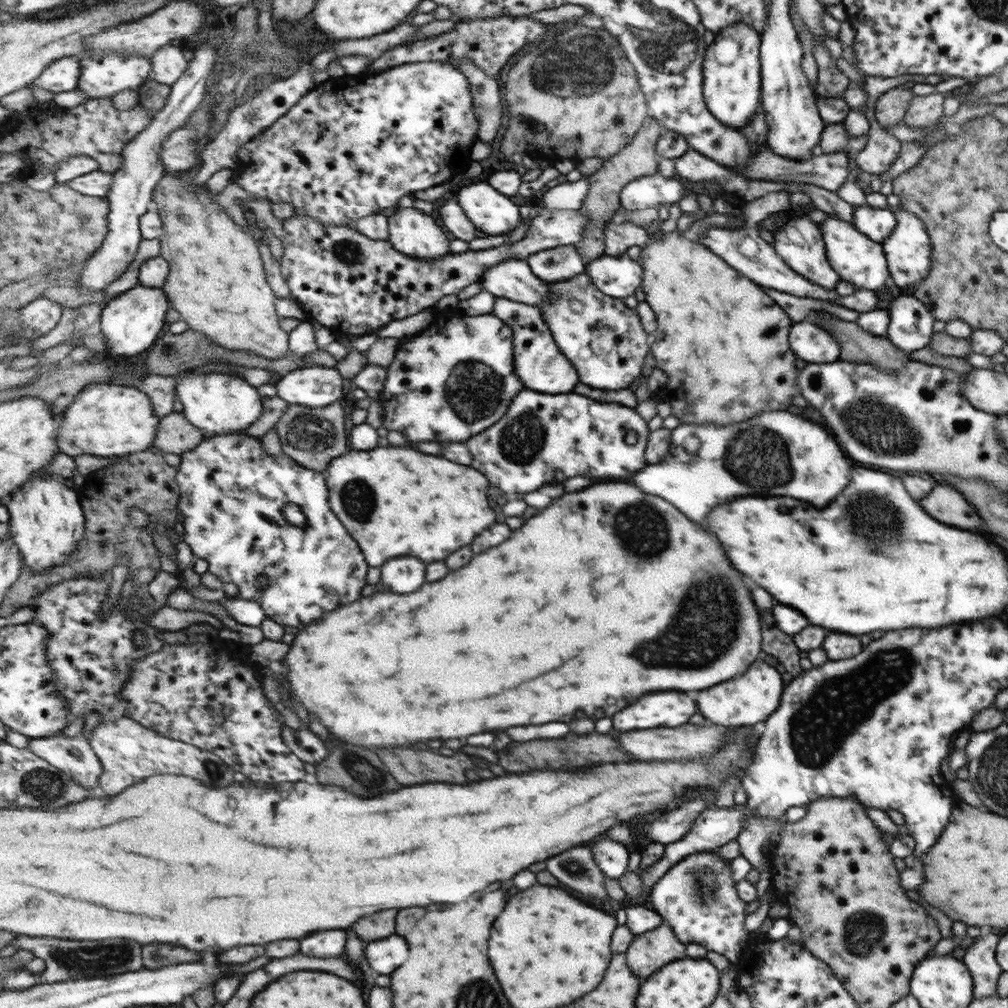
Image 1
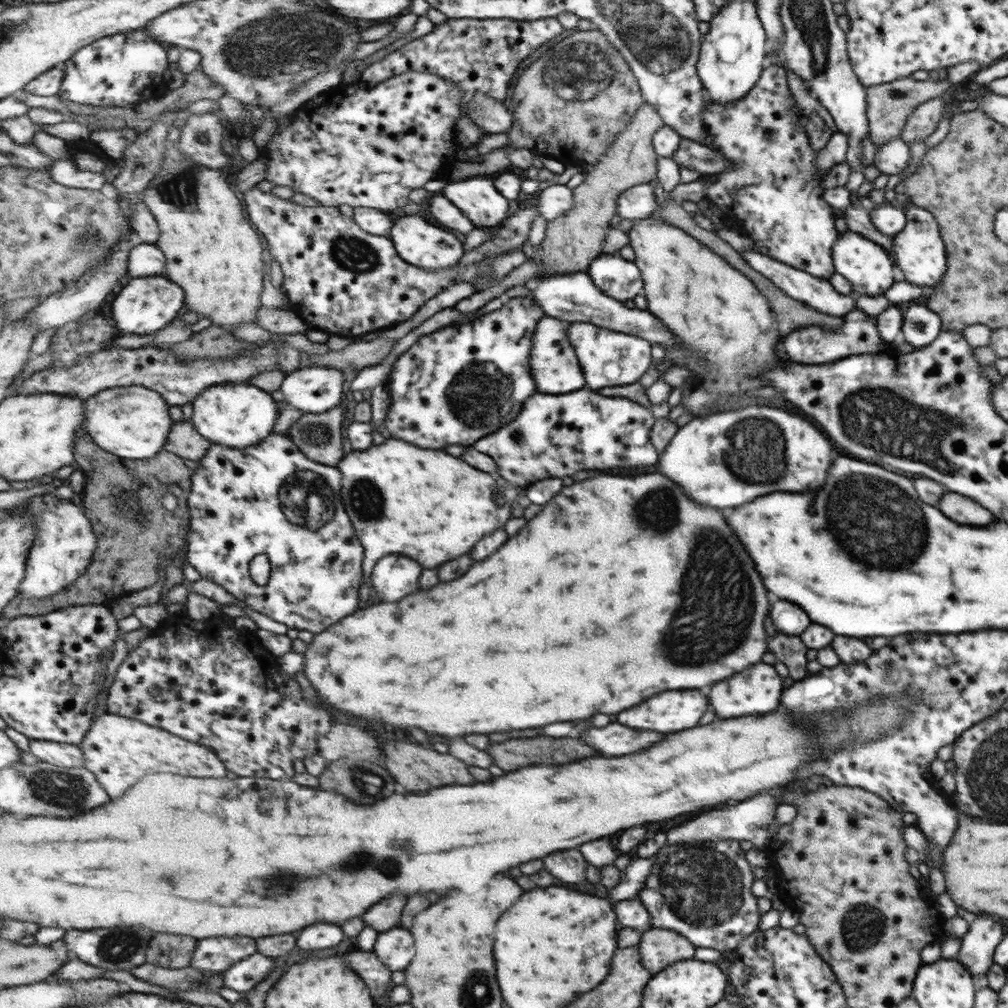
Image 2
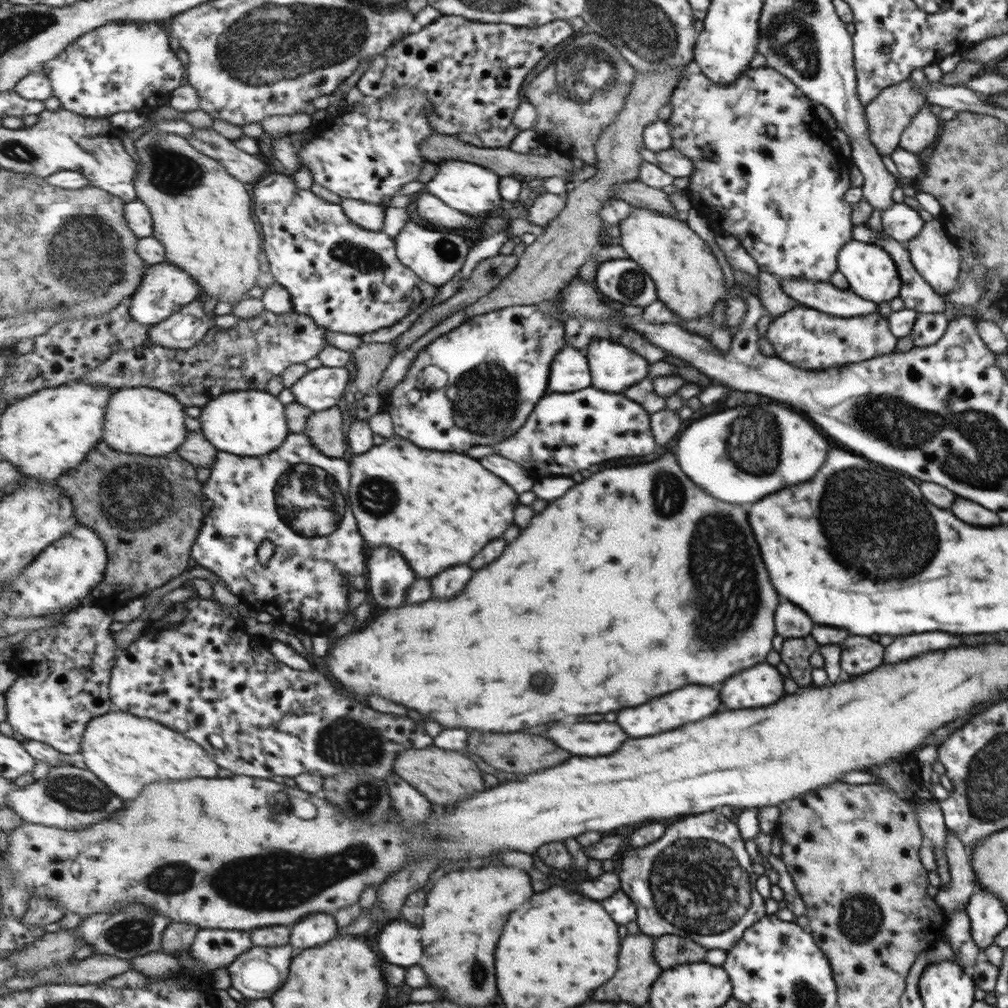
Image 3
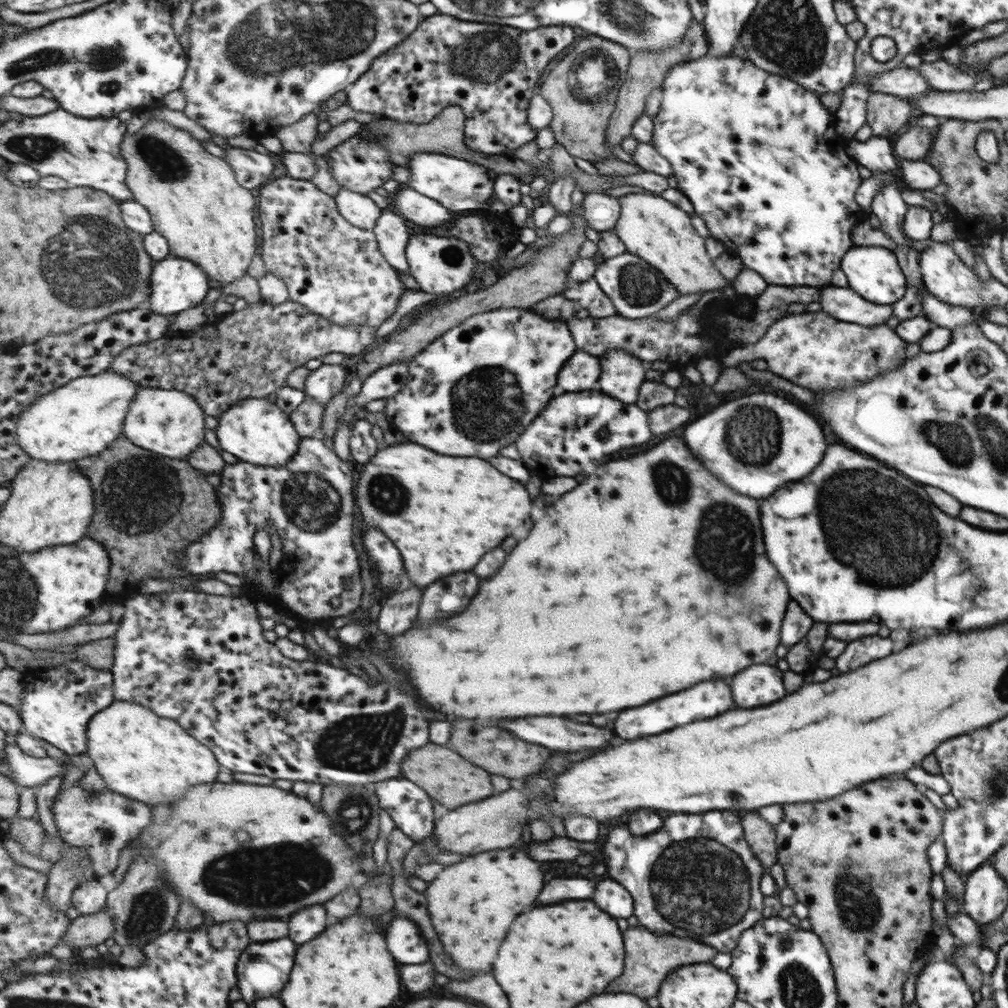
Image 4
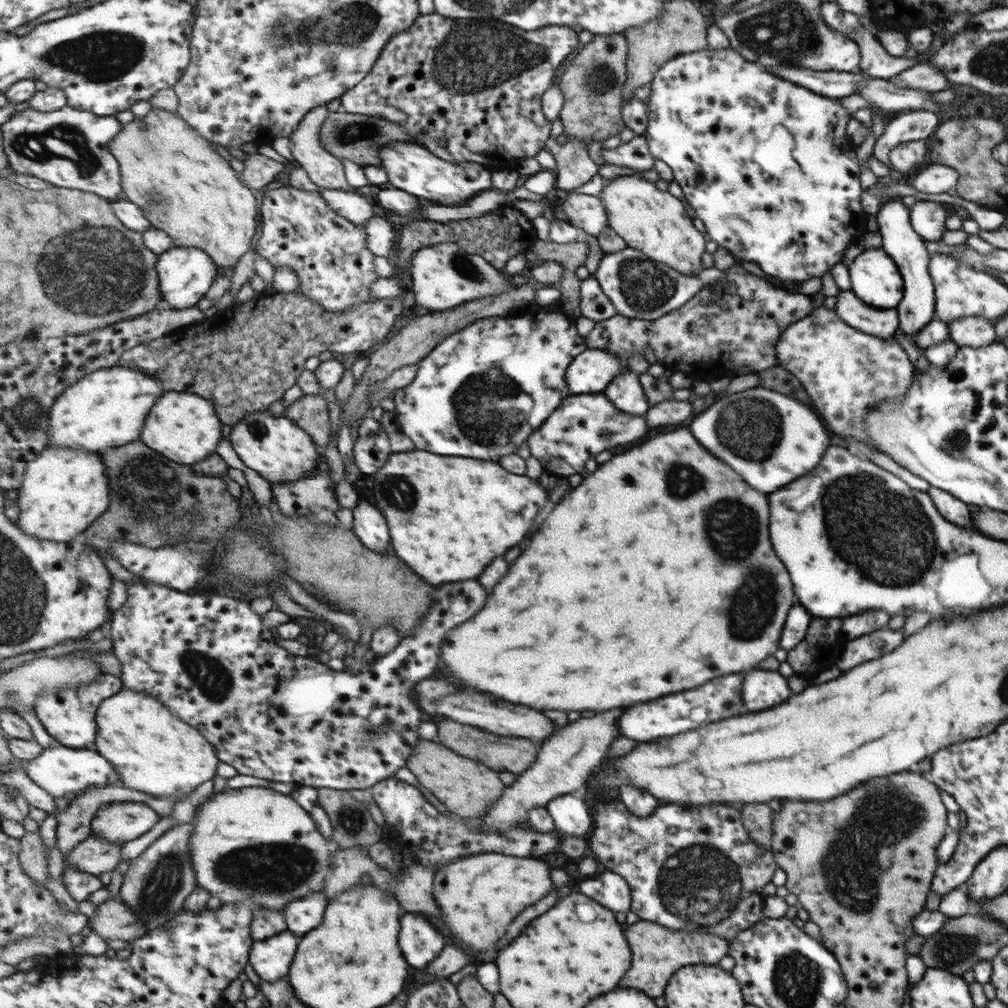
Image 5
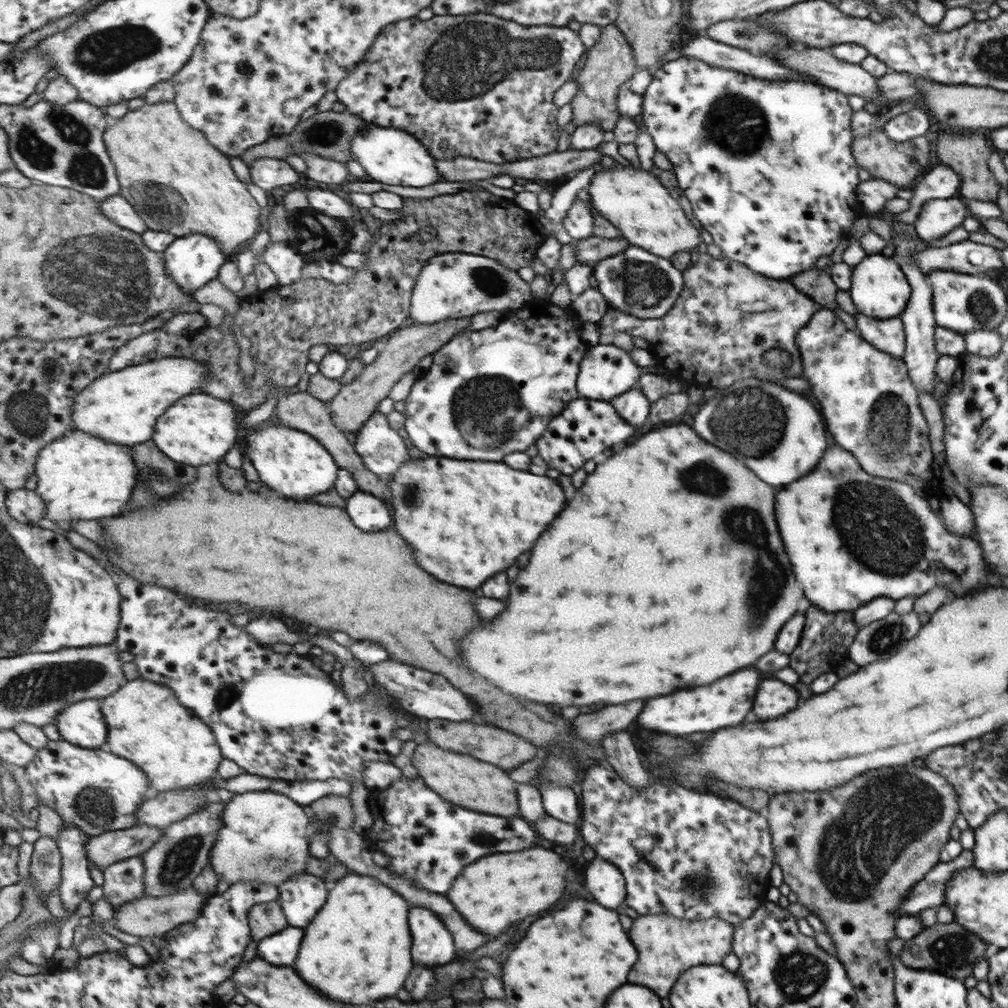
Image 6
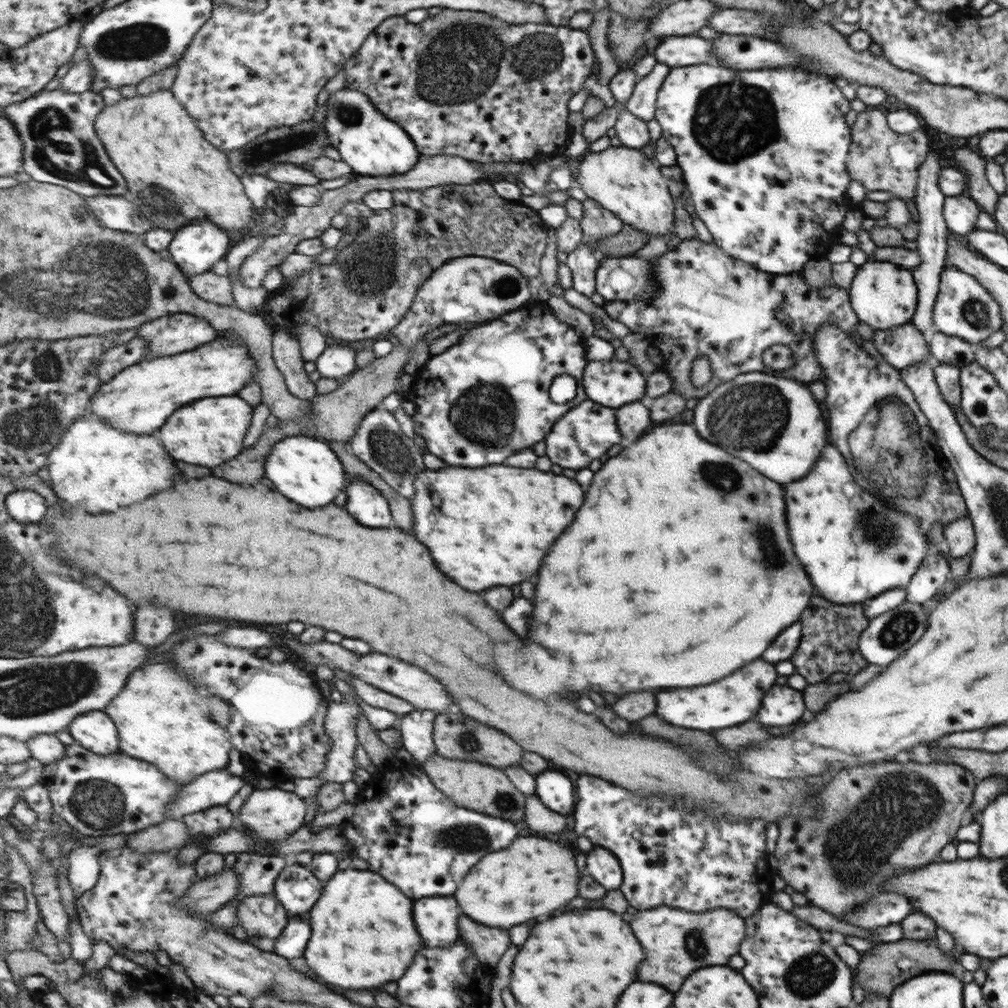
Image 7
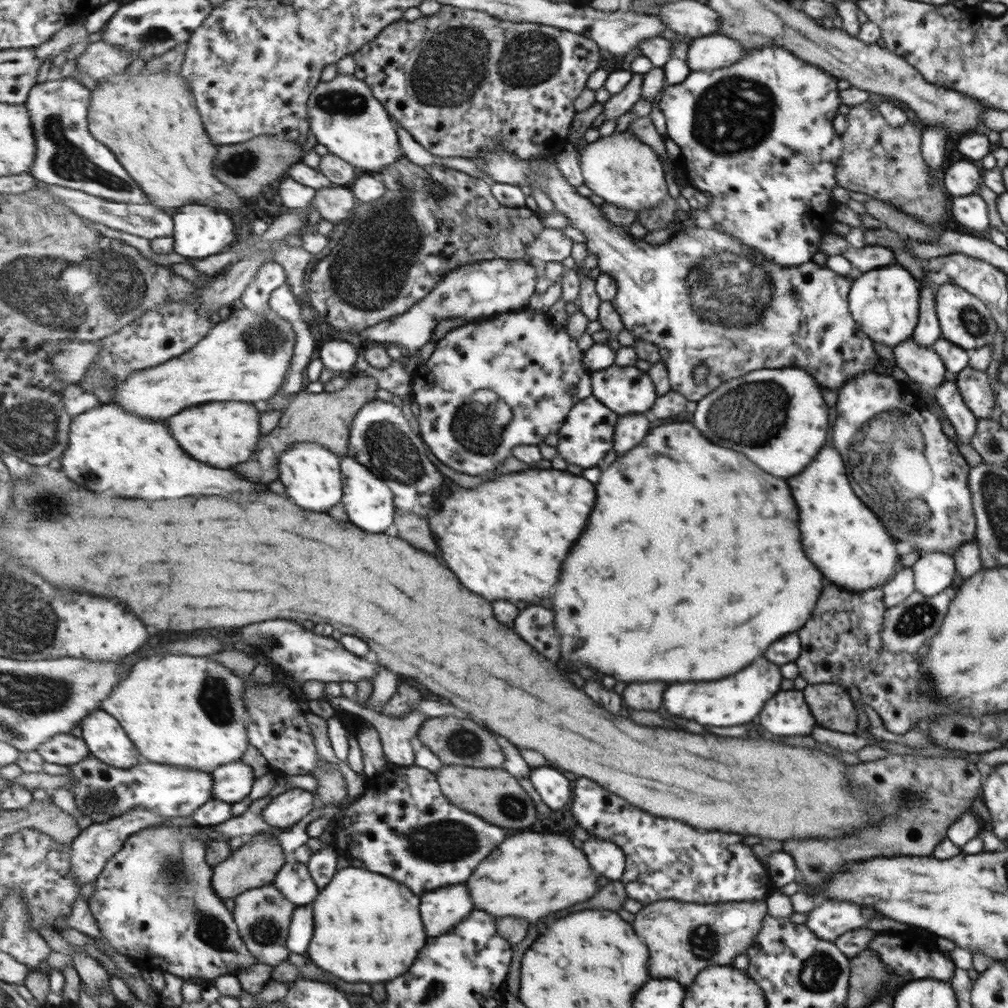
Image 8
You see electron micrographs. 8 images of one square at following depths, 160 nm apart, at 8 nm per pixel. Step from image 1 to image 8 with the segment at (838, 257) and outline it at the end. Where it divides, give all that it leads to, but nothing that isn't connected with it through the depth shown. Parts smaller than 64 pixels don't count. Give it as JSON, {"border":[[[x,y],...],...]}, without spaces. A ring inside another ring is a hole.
{"border":[[[897,263],[860,273],[854,278],[851,290],[848,292],[848,311],[864,331],[865,336],[868,336],[872,342],[878,342],[890,348],[912,338],[916,328],[915,322],[919,322],[917,302],[920,302],[917,282]]]}

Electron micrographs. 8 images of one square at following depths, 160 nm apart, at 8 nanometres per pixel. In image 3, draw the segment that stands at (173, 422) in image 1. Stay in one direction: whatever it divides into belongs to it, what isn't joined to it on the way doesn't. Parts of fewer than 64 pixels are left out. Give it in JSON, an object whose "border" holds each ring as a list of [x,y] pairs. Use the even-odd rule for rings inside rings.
{"border":[[[198,430],[190,431],[188,439],[177,452],[177,457],[198,467],[211,469],[218,455],[217,447]]]}

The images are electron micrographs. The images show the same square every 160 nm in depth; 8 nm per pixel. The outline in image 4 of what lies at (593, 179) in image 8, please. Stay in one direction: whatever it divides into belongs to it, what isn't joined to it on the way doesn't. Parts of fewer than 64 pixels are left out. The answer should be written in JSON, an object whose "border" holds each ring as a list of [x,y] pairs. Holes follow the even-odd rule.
{"border":[[[624,194],[618,198],[619,218],[613,232],[621,240],[625,252],[657,269],[667,284],[675,288],[677,295],[701,294],[701,290],[723,289],[728,284],[713,268],[713,262],[705,254],[703,238],[693,230],[689,216],[675,208],[671,202],[653,194]]]}

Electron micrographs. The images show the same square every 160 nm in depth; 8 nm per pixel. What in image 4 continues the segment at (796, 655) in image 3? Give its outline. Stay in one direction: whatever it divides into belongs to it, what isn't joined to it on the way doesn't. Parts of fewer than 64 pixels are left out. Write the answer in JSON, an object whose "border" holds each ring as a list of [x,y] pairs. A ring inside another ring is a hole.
{"border":[[[813,622],[813,626],[805,633],[805,636],[798,640],[793,646],[788,647],[787,654],[784,659],[787,661],[788,668],[791,672],[811,672],[813,664],[817,658],[823,656],[821,652],[821,646],[825,642],[825,638],[828,638],[829,632],[827,632],[829,624],[819,624],[819,622]]]}

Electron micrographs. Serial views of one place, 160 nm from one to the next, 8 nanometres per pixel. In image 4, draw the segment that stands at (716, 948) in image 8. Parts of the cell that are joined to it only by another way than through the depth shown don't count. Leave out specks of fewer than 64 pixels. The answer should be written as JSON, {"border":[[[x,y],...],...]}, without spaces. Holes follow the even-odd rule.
{"border":[[[641,926],[625,930],[625,976],[609,988],[609,992],[633,992],[635,996],[651,998],[657,994],[659,984],[663,982],[665,974],[675,970],[683,964],[697,964],[697,962],[710,962],[716,954],[711,946],[689,940],[689,938],[675,938],[675,936],[655,936]]]}

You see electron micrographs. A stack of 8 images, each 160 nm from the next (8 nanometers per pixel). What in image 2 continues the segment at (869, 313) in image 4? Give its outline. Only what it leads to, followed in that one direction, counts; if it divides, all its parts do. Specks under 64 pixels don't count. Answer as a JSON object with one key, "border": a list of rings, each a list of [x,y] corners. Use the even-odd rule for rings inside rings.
{"border":[[[747,249],[747,252],[739,254],[743,261],[745,261],[754,271],[757,271],[761,276],[764,276],[773,284],[778,290],[781,290],[789,298],[799,300],[814,308],[817,312],[824,312],[831,316],[842,317],[855,309],[855,300],[853,295],[844,295],[843,293],[837,293],[831,286],[830,280],[821,279],[819,277],[811,276],[808,272],[803,272],[801,269],[793,268],[787,264],[783,264],[781,261],[773,260],[771,257],[765,256],[765,254],[759,253],[757,249]]]}

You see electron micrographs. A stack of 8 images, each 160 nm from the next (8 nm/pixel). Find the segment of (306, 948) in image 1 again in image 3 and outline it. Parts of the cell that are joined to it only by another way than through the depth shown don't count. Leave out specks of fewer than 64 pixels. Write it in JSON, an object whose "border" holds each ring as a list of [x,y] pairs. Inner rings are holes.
{"border":[[[311,914],[293,928],[291,944],[297,948],[315,948],[333,940],[339,934],[339,926],[329,914]]]}

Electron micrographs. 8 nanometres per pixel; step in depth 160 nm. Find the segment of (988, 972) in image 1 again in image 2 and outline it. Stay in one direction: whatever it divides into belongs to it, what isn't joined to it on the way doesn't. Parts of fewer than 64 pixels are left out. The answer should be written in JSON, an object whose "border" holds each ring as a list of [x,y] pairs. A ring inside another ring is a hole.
{"border":[[[977,914],[968,929],[961,937],[958,954],[955,958],[974,974],[979,982],[985,980],[985,975],[993,966],[995,946],[1001,940],[1001,926],[993,916]]]}

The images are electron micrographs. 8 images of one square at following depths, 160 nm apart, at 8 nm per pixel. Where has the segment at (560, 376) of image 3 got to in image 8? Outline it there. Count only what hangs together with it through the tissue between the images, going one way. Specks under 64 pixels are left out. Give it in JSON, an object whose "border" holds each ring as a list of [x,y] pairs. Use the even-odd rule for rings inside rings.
{"border":[[[613,364],[593,372],[592,387],[593,396],[618,416],[647,412],[657,397],[651,377],[634,366]]]}

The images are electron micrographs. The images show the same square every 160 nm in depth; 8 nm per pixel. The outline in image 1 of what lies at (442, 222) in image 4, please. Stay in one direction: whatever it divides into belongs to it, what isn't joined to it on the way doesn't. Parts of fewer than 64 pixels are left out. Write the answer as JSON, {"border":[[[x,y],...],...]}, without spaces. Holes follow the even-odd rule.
{"border":[[[445,201],[443,208],[439,209],[440,218],[445,228],[455,239],[462,240],[470,244],[477,239],[477,228],[465,214],[464,208],[458,201]]]}

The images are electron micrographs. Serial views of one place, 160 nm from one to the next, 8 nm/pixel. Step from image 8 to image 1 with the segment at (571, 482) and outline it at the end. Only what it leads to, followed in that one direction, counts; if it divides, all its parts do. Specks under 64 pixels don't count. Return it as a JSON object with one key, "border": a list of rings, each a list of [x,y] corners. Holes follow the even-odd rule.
{"border":[[[389,446],[389,448],[375,448],[375,450],[353,450],[337,460],[332,460],[333,464],[329,466],[329,488],[333,488],[333,508],[337,508],[337,516],[341,516],[341,522],[349,528],[349,532],[353,532],[353,536],[357,536],[357,542],[361,544],[361,548],[365,548],[365,556],[369,560],[369,566],[383,566],[389,558],[397,558],[397,556],[417,556],[425,562],[437,562],[437,560],[445,560],[447,556],[451,556],[453,552],[457,552],[463,546],[469,546],[481,532],[485,532],[487,528],[491,528],[497,522],[495,510],[489,506],[489,480],[484,472],[479,472],[471,466],[463,466],[463,464],[455,464],[447,458],[441,456],[431,456],[425,454],[421,450],[413,450],[409,446]]]}

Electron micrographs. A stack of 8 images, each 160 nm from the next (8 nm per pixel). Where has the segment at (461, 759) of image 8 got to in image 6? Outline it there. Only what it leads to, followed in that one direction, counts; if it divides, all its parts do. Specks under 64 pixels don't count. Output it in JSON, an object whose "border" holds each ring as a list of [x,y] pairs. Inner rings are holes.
{"border":[[[439,719],[428,720],[427,726],[428,738],[437,746],[459,752],[459,754],[471,754],[479,760],[491,762],[493,765],[497,764],[498,768],[505,768],[505,771],[509,772],[520,768],[525,762],[531,762],[532,758],[535,758],[537,752],[539,752],[531,742],[523,740],[517,734],[505,732],[501,728],[481,726],[481,724],[475,724],[475,722],[451,722],[451,720]]]}

